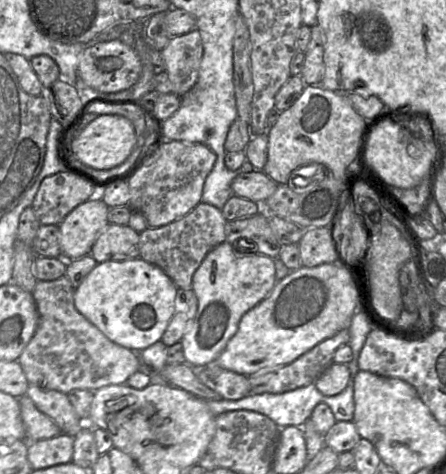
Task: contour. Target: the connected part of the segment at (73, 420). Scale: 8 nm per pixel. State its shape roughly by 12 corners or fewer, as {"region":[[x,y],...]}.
{"region":[[29,384],[25,394],[74,437],[86,419],[66,393]]}

